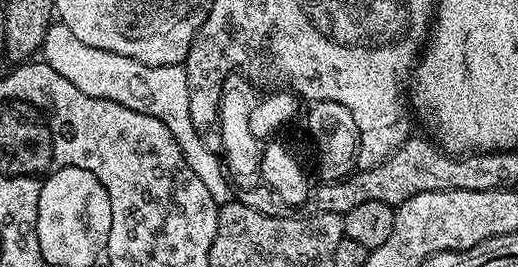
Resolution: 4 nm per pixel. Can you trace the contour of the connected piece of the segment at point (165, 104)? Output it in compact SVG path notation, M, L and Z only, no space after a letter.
M59 21L48 26L42 59L50 65L50 69L54 69L54 73L62 73L70 85L78 85L82 93L106 101L118 101L118 105L126 105L126 109L158 117L158 121L170 129L174 141L178 141L178 149L182 149L186 165L194 169L194 174L202 181L202 185L206 185L206 190L210 192L210 197L214 197L217 205L233 202L234 187L226 174L221 156L206 149L206 145L198 141L198 132L190 121L190 85L186 81L183 66L151 67L106 49L94 49L86 45L86 41L78 41L78 37L74 37L74 33L70 33L70 29L66 29L66 25Z

